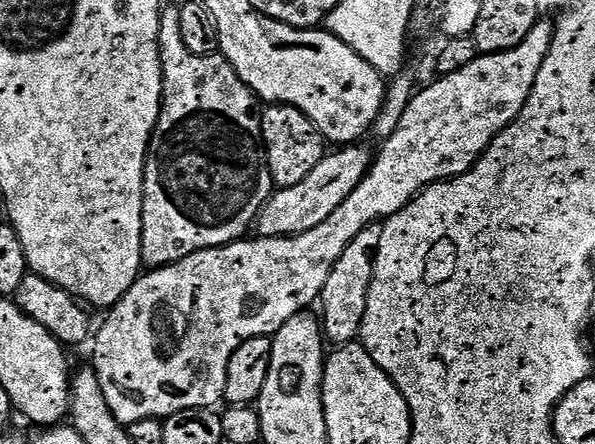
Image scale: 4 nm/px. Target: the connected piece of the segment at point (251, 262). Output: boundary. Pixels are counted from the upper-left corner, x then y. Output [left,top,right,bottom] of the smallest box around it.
[93,20,552,428]

